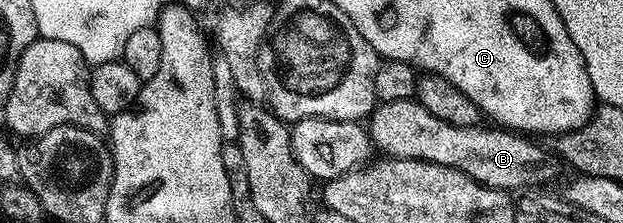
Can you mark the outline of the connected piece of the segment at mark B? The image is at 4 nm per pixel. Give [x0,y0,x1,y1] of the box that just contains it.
[366,99,548,191]

